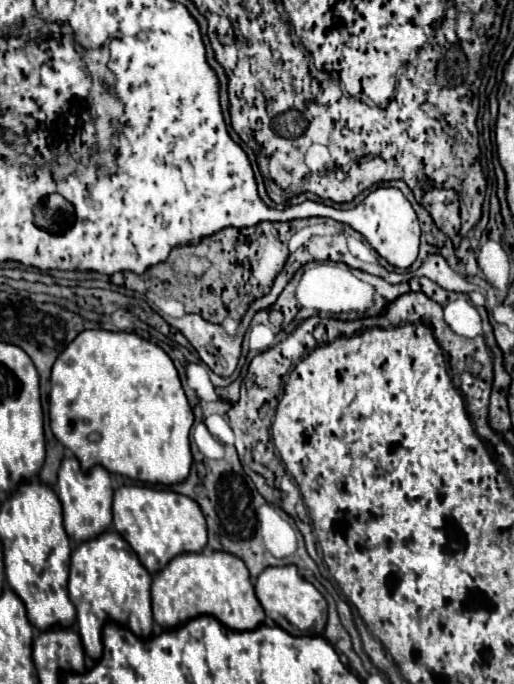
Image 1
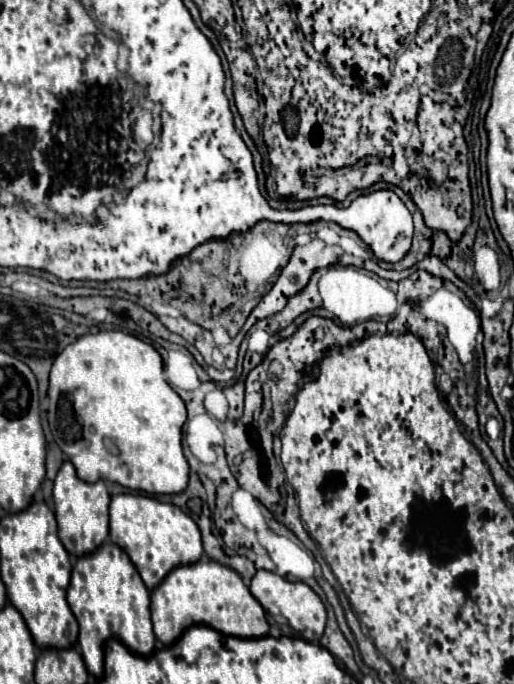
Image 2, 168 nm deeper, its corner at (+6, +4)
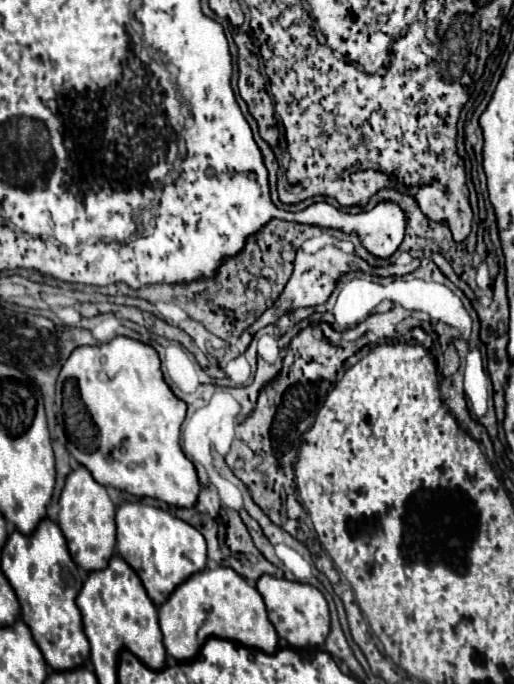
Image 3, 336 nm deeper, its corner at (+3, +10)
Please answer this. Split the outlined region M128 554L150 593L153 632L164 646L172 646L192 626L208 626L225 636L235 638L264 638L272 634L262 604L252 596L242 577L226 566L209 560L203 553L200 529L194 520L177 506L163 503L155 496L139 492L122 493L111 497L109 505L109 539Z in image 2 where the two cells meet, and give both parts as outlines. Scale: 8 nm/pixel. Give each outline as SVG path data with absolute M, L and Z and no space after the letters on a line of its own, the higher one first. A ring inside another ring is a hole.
M139 492L111 497L108 542L128 554L148 591L157 588L173 569L194 564L204 557L201 532L194 520L177 506Z
M203 557L194 564L179 566L151 590L153 632L164 646L172 646L192 626L208 626L225 636L264 638L272 634L262 604L252 596L242 577L226 566Z

